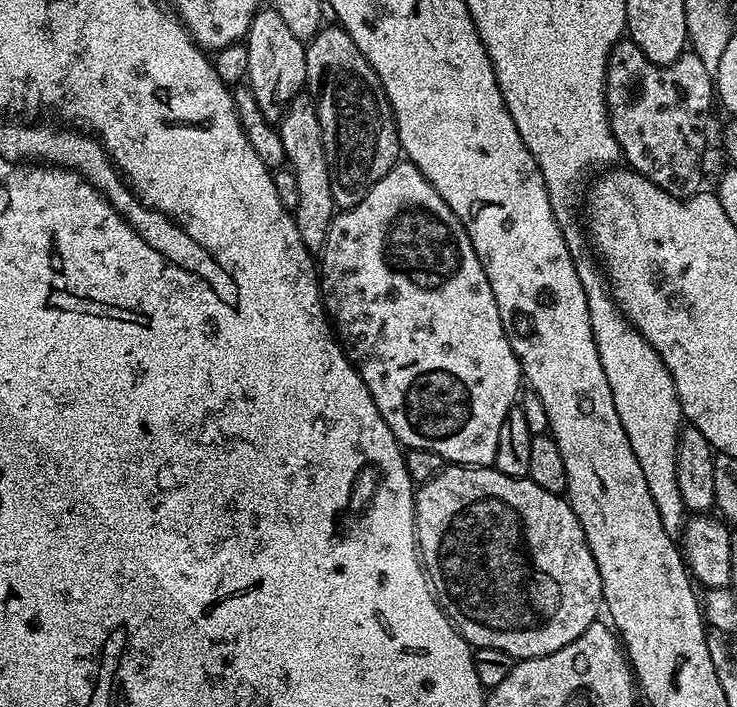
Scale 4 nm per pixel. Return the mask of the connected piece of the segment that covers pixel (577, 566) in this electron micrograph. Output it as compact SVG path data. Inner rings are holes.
M445 466L430 482L419 485L416 493L416 546L424 571L428 577L432 591L440 609L448 615L457 632L472 645L473 649L493 648L510 654L516 660L529 660L546 654L554 654L554 650L562 650L574 638L583 634L591 624L597 623L602 612L604 595L602 594L602 578L598 574L598 566L594 562L594 554L590 554L590 546L586 542L586 534L563 495L542 490L532 480L523 476L507 476L495 466Z

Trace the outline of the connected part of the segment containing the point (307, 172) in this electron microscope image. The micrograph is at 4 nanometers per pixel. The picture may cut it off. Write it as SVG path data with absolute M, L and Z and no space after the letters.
M301 94L290 100L278 127L287 167L292 169L298 181L298 206L294 209L298 234L302 234L302 242L309 252L316 254L324 247L337 207L334 193L330 191L330 170L326 162L326 150L322 146L320 114L313 97Z

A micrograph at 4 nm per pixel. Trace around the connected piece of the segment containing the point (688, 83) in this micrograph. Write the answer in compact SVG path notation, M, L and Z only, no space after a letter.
M621 38L613 46L608 59L604 86L604 97L608 102L608 121L627 167L654 182L654 186L664 187L666 194L671 196L687 198L701 191L704 143L708 140L708 119L712 116L712 104L714 108L714 73L702 66L702 58L685 50L673 64L651 64L632 39Z

